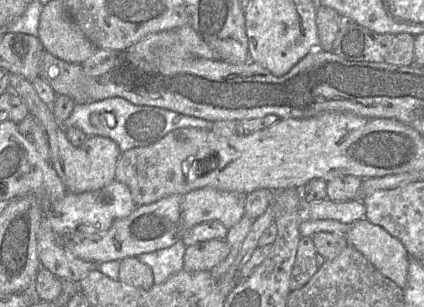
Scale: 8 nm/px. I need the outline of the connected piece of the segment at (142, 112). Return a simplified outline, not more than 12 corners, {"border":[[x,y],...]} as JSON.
{"border":[[121,97],[75,104],[63,128],[121,152],[212,121]]}

